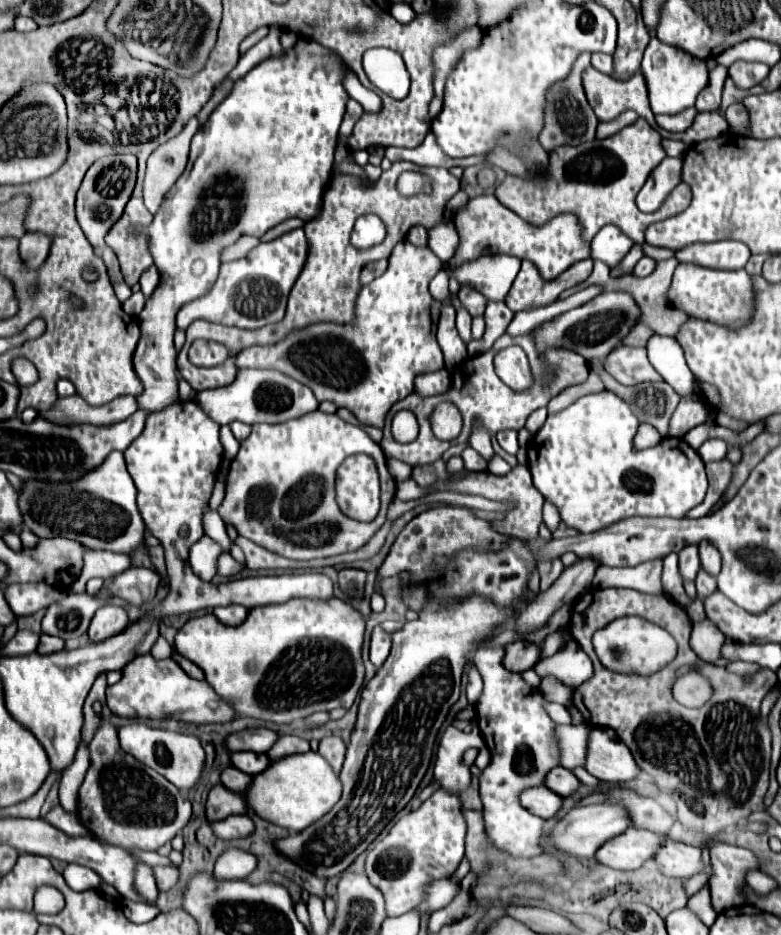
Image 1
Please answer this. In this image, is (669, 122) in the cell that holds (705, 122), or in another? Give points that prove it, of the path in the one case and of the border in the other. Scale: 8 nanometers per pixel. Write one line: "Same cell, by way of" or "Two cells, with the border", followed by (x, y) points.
Two cells, with the border (658, 129), (662, 128), (669, 132), (686, 131), (686, 129), (690, 128), (690, 125), (693, 125), (699, 112)

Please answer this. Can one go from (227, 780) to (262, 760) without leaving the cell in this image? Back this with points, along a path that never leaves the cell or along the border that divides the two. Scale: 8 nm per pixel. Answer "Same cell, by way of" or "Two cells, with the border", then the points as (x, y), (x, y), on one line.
Two cells, with the border (231, 764), (235, 766), (236, 769), (239, 769), (240, 771), (243, 771), (244, 773), (247, 773), (248, 775), (252, 776)

